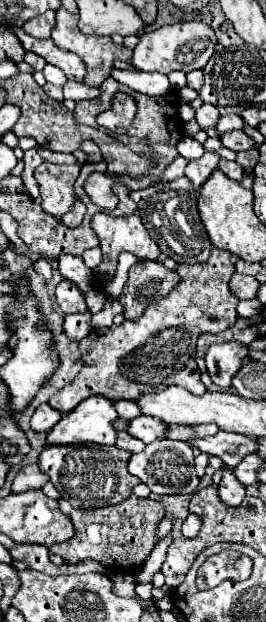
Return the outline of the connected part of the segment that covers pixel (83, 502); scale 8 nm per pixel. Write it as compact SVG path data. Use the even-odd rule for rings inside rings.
M77 445L77 447L45 447L39 455L39 469L51 477L51 483L59 489L61 497L77 509L95 509L117 505L129 499L131 489L139 481L129 475L127 461L131 453L117 447Z

